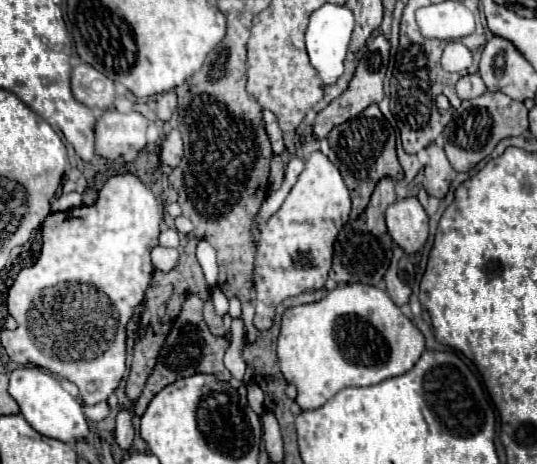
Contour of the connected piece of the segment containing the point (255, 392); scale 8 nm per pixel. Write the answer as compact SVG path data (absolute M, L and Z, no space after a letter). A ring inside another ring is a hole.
M249 383L247 385L247 399L249 399L249 405L255 413L263 413L263 391L257 383Z

